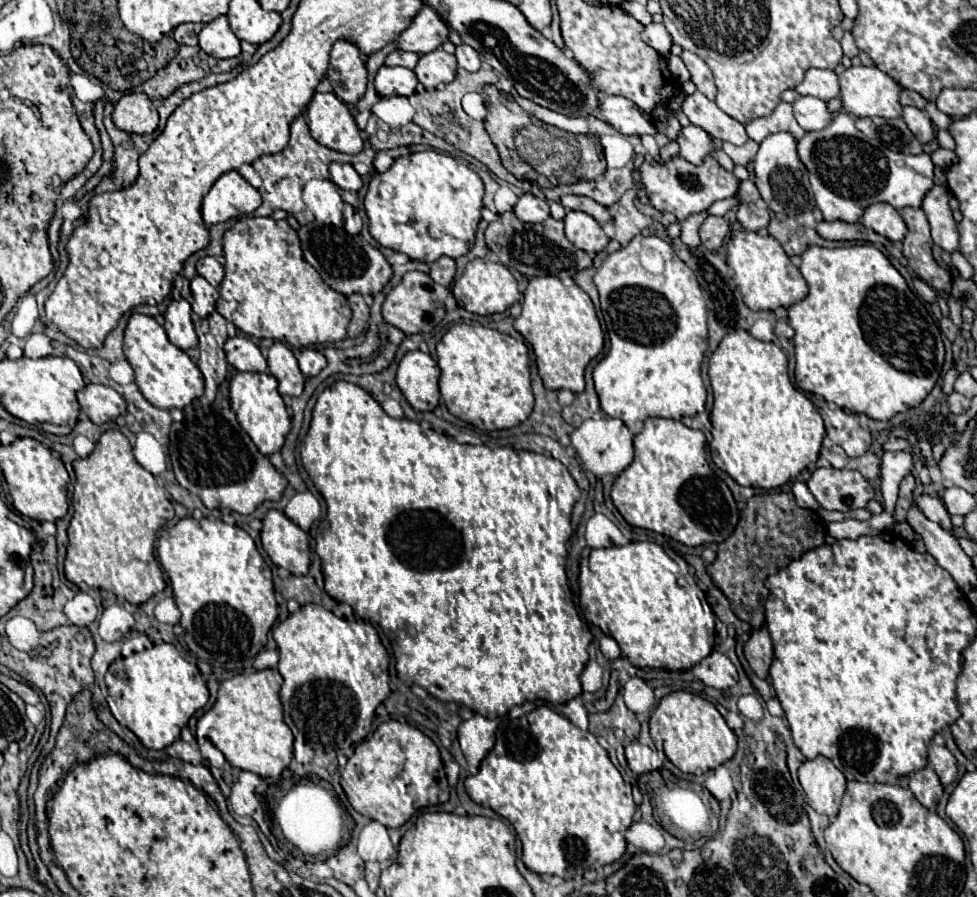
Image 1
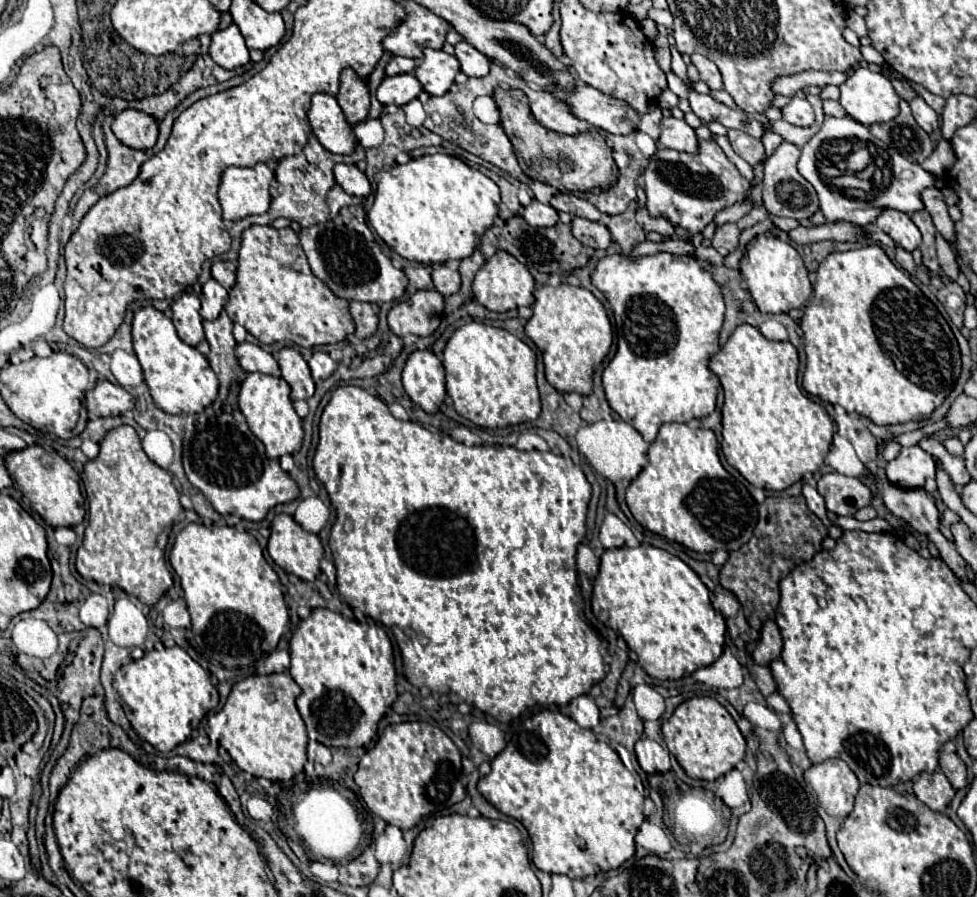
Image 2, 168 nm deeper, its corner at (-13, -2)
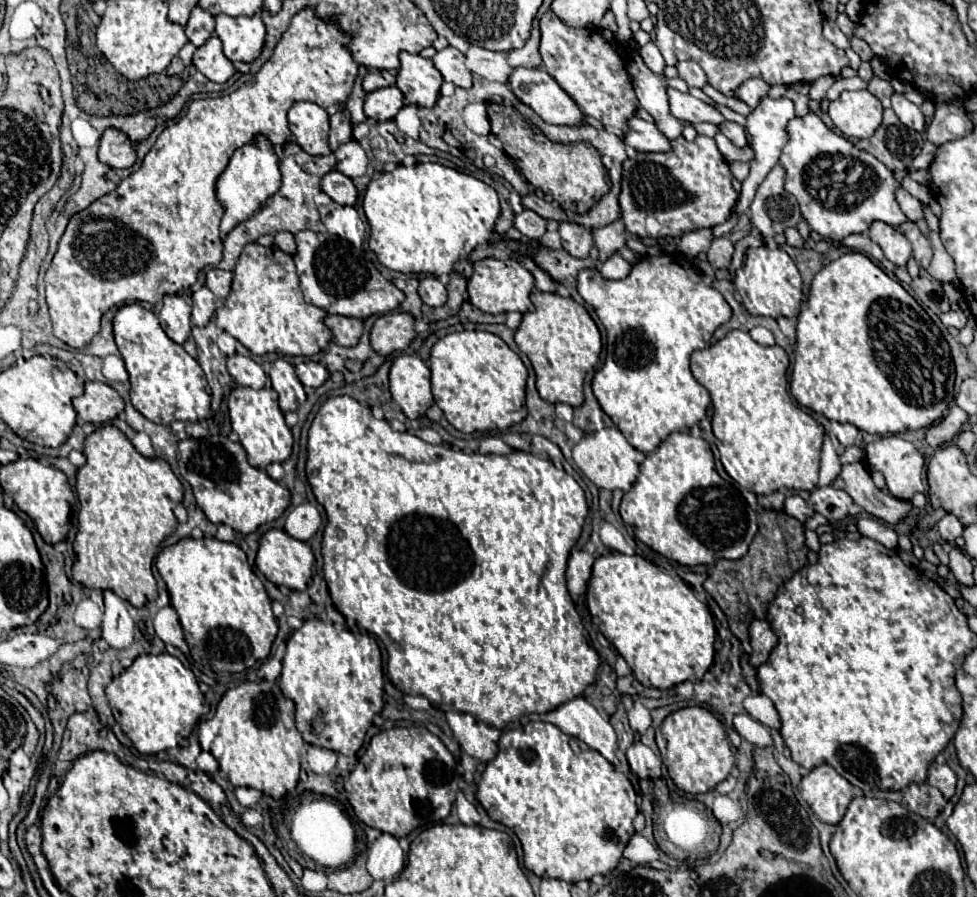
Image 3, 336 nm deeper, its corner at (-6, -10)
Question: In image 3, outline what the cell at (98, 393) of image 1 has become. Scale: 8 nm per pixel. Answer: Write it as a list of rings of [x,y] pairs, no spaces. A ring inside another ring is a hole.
[[[86,382],[84,394],[80,398],[74,398],[74,410],[84,422],[104,424],[124,412],[124,400],[108,384]]]

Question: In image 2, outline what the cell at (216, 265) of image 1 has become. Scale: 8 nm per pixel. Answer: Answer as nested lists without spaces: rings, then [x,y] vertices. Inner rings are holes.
[[[219,260],[213,264],[211,274],[221,286],[225,286],[225,290],[231,290],[235,280],[237,280],[237,266],[233,262],[221,262]]]

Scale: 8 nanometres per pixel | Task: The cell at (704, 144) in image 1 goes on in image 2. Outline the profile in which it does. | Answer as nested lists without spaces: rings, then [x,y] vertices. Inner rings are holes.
[[[673,116],[663,118],[659,134],[659,144],[665,148],[673,148],[679,152],[697,152],[697,136],[693,128],[685,120],[677,120]]]

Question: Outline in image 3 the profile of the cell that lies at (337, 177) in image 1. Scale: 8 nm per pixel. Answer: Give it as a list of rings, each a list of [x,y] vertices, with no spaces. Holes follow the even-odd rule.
[[[332,170],[322,178],[322,190],[338,204],[352,206],[356,202],[356,196],[358,196],[354,182],[338,170]]]

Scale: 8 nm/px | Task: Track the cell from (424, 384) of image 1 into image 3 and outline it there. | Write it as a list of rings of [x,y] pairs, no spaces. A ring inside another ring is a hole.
[[[402,354],[390,368],[390,394],[408,418],[420,418],[432,406],[430,368],[418,356]]]

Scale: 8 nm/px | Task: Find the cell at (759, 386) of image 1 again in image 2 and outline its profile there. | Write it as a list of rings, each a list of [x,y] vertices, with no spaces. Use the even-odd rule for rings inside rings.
[[[741,324],[729,336],[725,346],[721,346],[721,350],[709,358],[709,370],[719,378],[725,392],[725,404],[721,409],[723,454],[749,484],[769,492],[779,492],[801,480],[805,472],[817,472],[823,466],[835,426],[827,410],[799,390],[799,356],[791,342],[767,340],[755,326]]]

